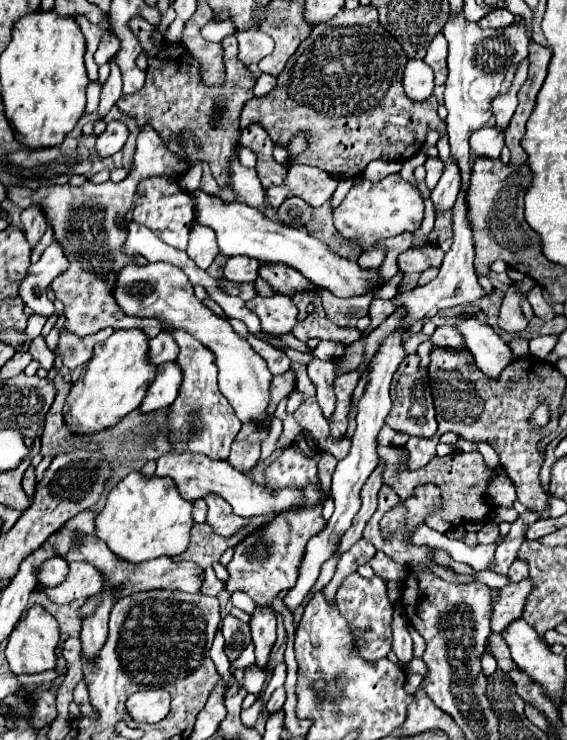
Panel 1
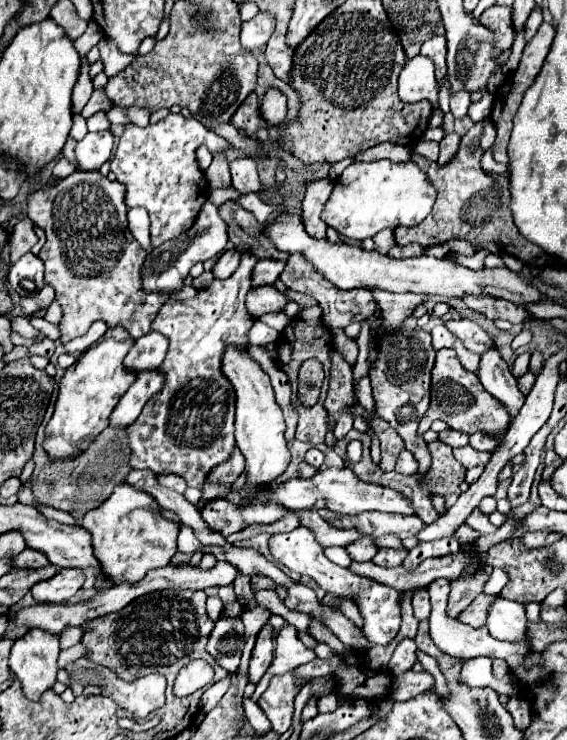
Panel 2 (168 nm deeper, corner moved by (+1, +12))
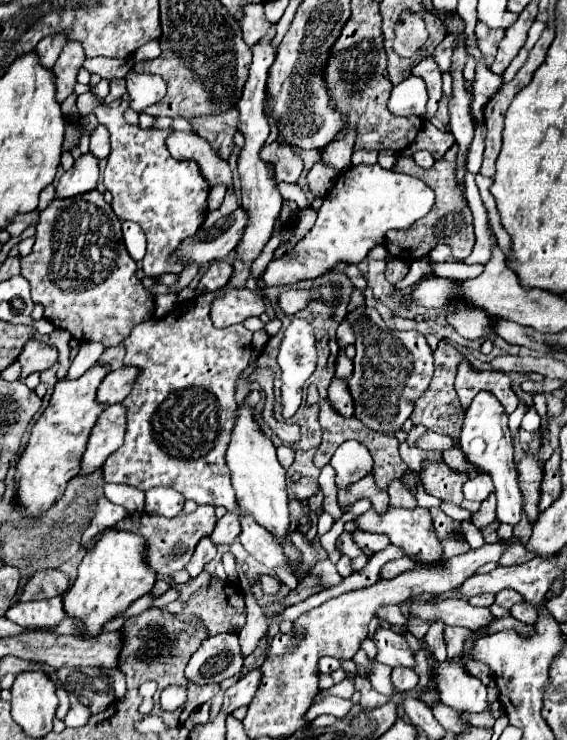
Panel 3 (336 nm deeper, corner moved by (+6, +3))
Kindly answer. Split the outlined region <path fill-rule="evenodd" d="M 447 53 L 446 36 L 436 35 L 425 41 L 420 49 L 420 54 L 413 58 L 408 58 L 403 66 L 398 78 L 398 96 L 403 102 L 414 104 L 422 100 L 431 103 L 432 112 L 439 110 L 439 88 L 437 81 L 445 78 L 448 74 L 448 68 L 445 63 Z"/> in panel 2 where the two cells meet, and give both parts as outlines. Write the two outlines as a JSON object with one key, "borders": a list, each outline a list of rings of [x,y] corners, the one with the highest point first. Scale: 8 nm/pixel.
{"borders":[[[[436,35],[425,41],[420,49],[420,54],[431,58],[435,65],[436,79],[443,79],[448,74],[448,68],[445,63],[447,53],[446,36]]],[[[422,54],[408,58],[398,78],[398,96],[414,104],[422,100],[431,103],[432,112],[439,110],[439,88],[433,60]]]]}

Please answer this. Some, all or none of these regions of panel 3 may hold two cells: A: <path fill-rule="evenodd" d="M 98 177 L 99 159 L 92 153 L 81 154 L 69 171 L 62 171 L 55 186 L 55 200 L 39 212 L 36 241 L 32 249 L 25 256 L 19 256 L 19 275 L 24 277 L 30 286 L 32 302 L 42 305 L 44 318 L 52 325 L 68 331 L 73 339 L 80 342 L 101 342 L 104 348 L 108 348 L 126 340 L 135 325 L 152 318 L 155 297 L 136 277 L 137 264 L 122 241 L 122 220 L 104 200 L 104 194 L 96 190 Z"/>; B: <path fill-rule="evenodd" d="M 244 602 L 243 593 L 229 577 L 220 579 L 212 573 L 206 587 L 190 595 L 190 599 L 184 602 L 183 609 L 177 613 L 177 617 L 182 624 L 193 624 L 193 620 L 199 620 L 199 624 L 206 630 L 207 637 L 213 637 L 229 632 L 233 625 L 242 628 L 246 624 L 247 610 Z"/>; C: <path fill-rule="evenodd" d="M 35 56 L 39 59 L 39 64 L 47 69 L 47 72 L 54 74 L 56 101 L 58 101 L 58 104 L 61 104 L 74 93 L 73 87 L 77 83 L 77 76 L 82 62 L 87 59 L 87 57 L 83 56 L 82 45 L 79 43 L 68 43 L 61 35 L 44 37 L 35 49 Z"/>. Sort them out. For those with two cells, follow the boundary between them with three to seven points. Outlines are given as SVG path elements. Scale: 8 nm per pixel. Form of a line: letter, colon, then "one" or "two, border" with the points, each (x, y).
A: two, border (95, 189), (84, 192), (81, 195), (71, 196), (68, 199), (55, 200)
B: one
C: two, border (68, 43), (62, 48), (51, 71)

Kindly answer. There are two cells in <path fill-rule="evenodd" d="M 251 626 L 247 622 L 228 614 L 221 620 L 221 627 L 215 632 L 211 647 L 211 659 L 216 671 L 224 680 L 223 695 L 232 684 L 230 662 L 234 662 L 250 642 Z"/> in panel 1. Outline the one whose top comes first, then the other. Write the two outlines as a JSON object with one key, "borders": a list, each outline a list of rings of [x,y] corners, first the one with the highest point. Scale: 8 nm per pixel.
{"borders":[[[[228,614],[221,620],[221,632],[224,637],[224,653],[227,660],[234,662],[250,642],[251,626],[247,622]]],[[[218,629],[215,632],[214,639],[212,641],[211,647],[211,659],[214,662],[216,671],[221,676],[221,679],[224,680],[224,691],[223,695],[228,692],[230,684],[232,684],[232,674],[230,674],[230,661],[227,660],[227,656],[224,653],[224,637],[221,632],[221,629]]]]}

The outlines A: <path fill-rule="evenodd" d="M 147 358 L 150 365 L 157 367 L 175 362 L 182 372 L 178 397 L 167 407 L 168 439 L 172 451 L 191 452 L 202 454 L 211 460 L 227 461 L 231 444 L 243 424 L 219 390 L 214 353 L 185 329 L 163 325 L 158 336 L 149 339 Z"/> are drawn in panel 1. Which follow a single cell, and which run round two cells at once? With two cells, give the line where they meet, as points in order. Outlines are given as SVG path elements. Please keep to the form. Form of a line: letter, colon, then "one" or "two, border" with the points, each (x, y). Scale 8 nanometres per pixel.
A: two, border (163, 330), (166, 330), (173, 337), (177, 346), (178, 353), (175, 361)

